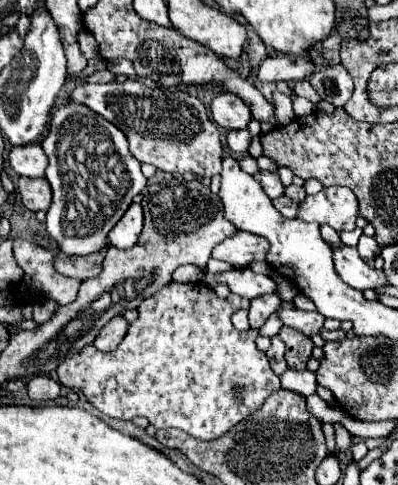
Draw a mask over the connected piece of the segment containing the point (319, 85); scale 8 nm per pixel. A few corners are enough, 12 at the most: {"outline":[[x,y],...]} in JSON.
{"outline":[[343,65],[319,67],[309,81],[319,97],[345,107],[353,79]]}

